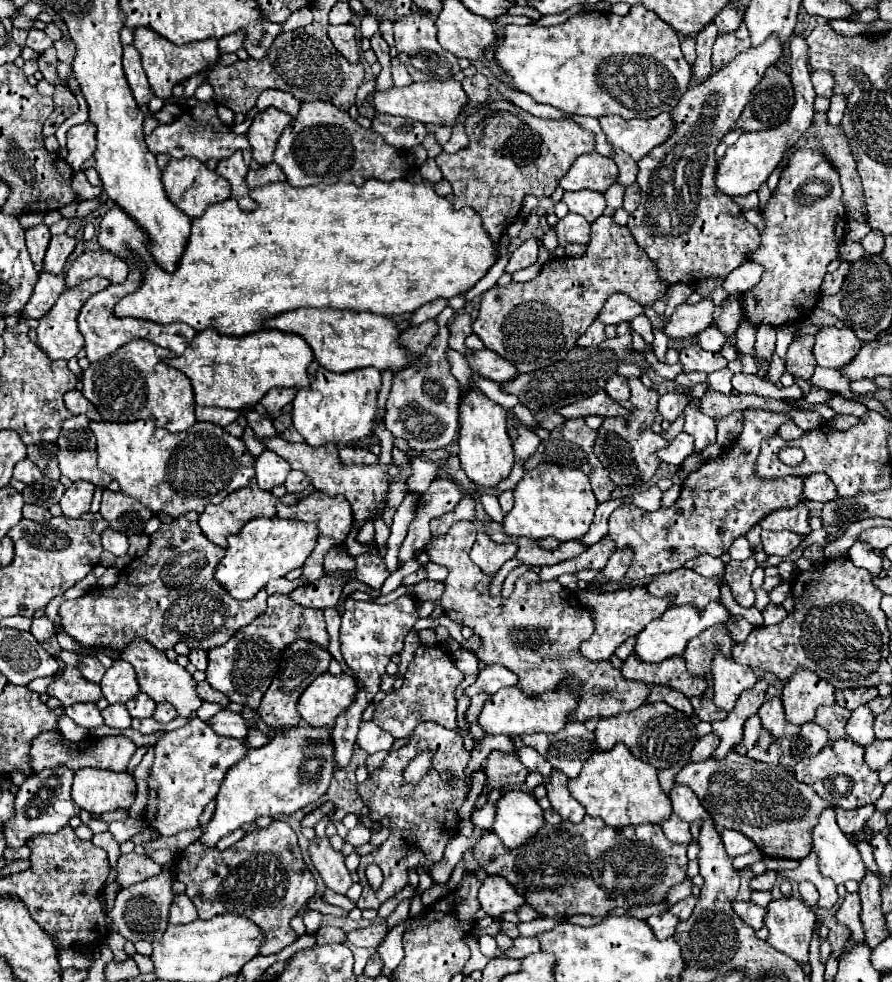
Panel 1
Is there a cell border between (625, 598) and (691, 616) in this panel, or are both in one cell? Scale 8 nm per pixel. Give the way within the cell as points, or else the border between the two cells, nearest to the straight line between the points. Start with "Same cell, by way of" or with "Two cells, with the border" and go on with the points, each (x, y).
Two cells, with the border (637, 636), (646, 628), (646, 625), (648, 625), (650, 621), (658, 619), (659, 616), (662, 616), (662, 613), (665, 613), (673, 605)

